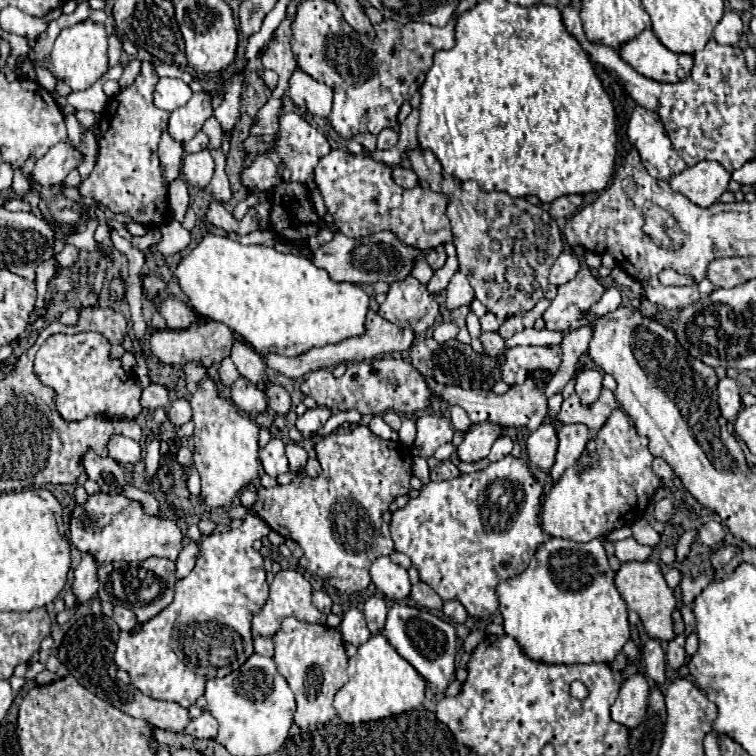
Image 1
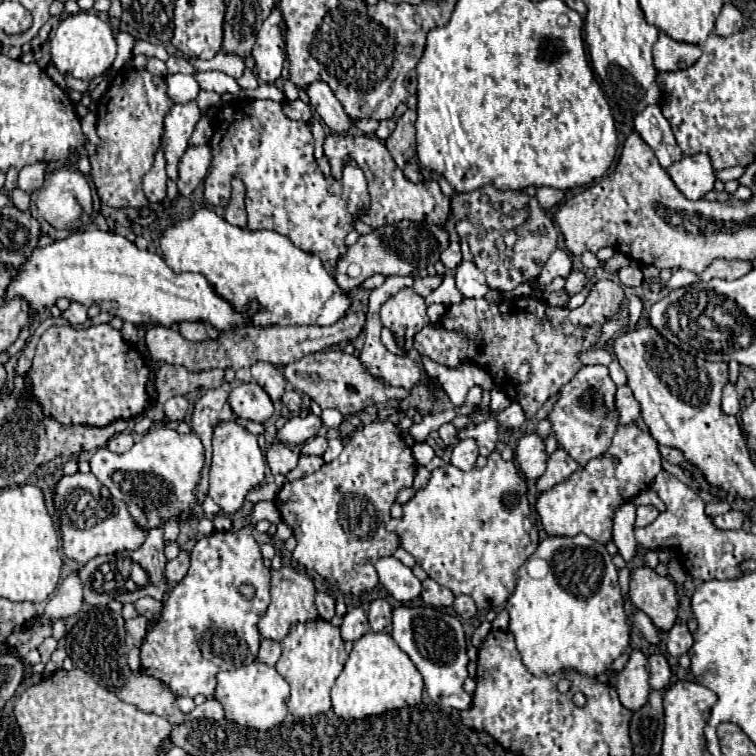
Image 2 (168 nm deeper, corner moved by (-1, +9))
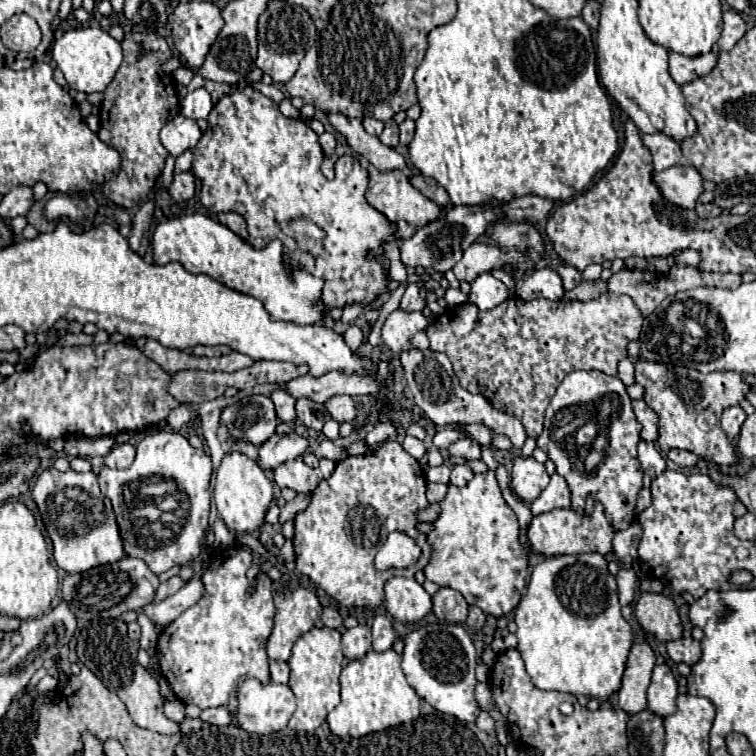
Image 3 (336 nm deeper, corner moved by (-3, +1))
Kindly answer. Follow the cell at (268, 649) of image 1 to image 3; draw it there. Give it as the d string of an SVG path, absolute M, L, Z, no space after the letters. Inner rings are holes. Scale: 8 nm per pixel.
M271 661L271 681L273 683L289 683L289 665L285 661Z

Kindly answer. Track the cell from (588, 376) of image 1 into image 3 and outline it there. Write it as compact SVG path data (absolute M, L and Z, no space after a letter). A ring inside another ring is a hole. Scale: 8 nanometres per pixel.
M573 371L563 379L547 407L545 427L537 437L537 447L547 453L547 457L555 463L557 473L567 481L573 511L585 513L585 499L591 495L605 507L605 515L611 527L615 531L623 531L637 519L637 495L643 487L643 471L637 459L637 443L641 439L639 433L641 423L633 413L631 399L621 379L609 377L601 371Z

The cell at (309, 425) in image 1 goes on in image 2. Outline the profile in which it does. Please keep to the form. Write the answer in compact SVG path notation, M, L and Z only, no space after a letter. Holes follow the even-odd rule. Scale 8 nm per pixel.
M309 413L309 415L305 415L305 417L293 417L293 419L289 419L289 421L283 425L283 429L277 431L277 441L279 441L279 443L301 445L301 443L305 443L307 439L315 437L317 431L321 429L321 425L323 425L321 417L317 417L317 415L313 415L313 413Z

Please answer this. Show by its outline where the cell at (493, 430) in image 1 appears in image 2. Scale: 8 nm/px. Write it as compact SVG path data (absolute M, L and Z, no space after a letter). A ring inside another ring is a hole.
M471 437L461 439L455 447L453 447L453 455L451 455L451 465L455 465L461 471L469 471L475 465L475 459L479 457L477 451L477 441Z

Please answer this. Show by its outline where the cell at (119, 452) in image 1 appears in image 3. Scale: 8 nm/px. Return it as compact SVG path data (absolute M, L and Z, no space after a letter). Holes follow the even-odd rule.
M123 443L123 445L115 445L109 455L105 457L105 467L113 467L113 469L127 469L135 459L135 447L131 443Z

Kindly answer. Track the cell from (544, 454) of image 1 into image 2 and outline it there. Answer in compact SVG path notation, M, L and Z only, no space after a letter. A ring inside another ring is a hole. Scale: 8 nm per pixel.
M533 431L521 437L515 457L519 463L519 469L527 479L539 479L541 473L545 473L547 465L547 453L545 453L545 441Z

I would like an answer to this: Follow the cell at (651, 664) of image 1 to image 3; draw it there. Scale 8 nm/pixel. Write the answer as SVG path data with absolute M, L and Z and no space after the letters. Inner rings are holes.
M667 663L655 665L651 685L647 689L647 709L659 717L673 715L677 705L677 681Z

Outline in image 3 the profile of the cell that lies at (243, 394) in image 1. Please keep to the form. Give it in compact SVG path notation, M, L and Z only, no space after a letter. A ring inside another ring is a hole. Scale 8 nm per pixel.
M251 395L223 409L221 423L229 429L233 439L263 445L271 435L275 435L277 415L269 397Z

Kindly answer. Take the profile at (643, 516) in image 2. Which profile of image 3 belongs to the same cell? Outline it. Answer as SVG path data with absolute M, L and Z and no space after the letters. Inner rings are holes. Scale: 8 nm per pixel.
M635 521L629 529L617 531L613 537L613 555L617 561L631 565L637 559L637 545L639 545L641 525Z

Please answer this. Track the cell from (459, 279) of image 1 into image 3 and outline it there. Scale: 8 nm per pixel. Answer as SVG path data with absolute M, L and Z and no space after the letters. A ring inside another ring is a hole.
M483 273L479 275L473 283L471 283L471 293L469 293L469 301L473 305L477 305L481 311L493 309L499 303L503 303L507 297L511 297L511 291L505 287L503 281L499 281L497 277L493 277L491 273Z

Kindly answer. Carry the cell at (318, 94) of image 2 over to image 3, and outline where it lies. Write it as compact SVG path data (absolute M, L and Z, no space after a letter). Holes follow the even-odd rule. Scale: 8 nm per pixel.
M335 113L335 115L329 115L329 121L341 135L345 135L347 143L357 153L361 153L363 157L367 157L367 161L371 165L375 165L377 171L387 173L387 171L393 171L393 169L405 169L403 155L397 153L393 147L383 145L377 139L377 135L369 135L363 129L361 119L349 119L345 115Z

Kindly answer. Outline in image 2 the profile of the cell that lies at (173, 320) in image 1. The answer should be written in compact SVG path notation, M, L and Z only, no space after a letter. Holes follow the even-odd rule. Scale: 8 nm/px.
M183 321L179 323L179 331L189 341L203 341L203 339L213 339L219 335L219 331L205 321Z

